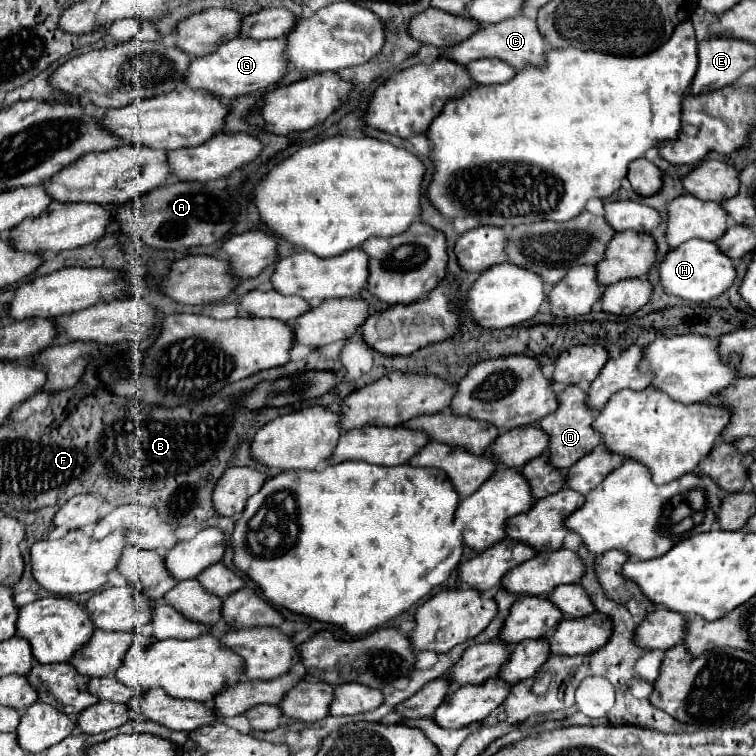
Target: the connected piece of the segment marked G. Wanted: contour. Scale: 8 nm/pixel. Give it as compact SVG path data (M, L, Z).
M236 38L220 44L220 48L208 56L192 58L188 72L184 76L184 86L202 88L206 92L216 92L224 100L234 100L238 96L268 88L276 84L286 74L284 60L284 40L246 40Z

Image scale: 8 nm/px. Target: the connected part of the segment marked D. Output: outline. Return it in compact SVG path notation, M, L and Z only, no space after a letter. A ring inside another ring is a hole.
M576 384L560 390L558 402L560 402L558 410L554 414L542 418L538 426L544 432L548 432L548 436L550 436L550 446L548 446L550 462L556 468L570 468L572 464L576 464L582 456L586 456L592 448L596 448L600 444L600 436L596 436L596 432L592 432L592 416L596 416L596 412L592 408L588 408L584 388L580 388Z

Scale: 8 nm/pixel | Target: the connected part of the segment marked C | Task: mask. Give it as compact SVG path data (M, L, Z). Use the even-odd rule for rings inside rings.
M516 16L512 20L504 20L500 24L488 24L488 26L480 28L470 38L458 42L452 48L446 48L440 54L440 58L446 58L446 60L450 60L454 64L460 64L460 66L466 66L468 62L478 60L478 58L498 58L498 60L506 62L508 66L520 70L526 64L538 64L540 66L546 50L548 50L548 46L544 42L542 34L538 32L536 20L530 20L526 16Z

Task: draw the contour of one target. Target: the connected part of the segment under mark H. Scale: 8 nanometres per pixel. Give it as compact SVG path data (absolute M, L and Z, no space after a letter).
M688 240L678 248L672 248L660 262L660 284L666 294L690 300L690 302L710 302L726 292L736 278L734 262L724 256L714 242Z

